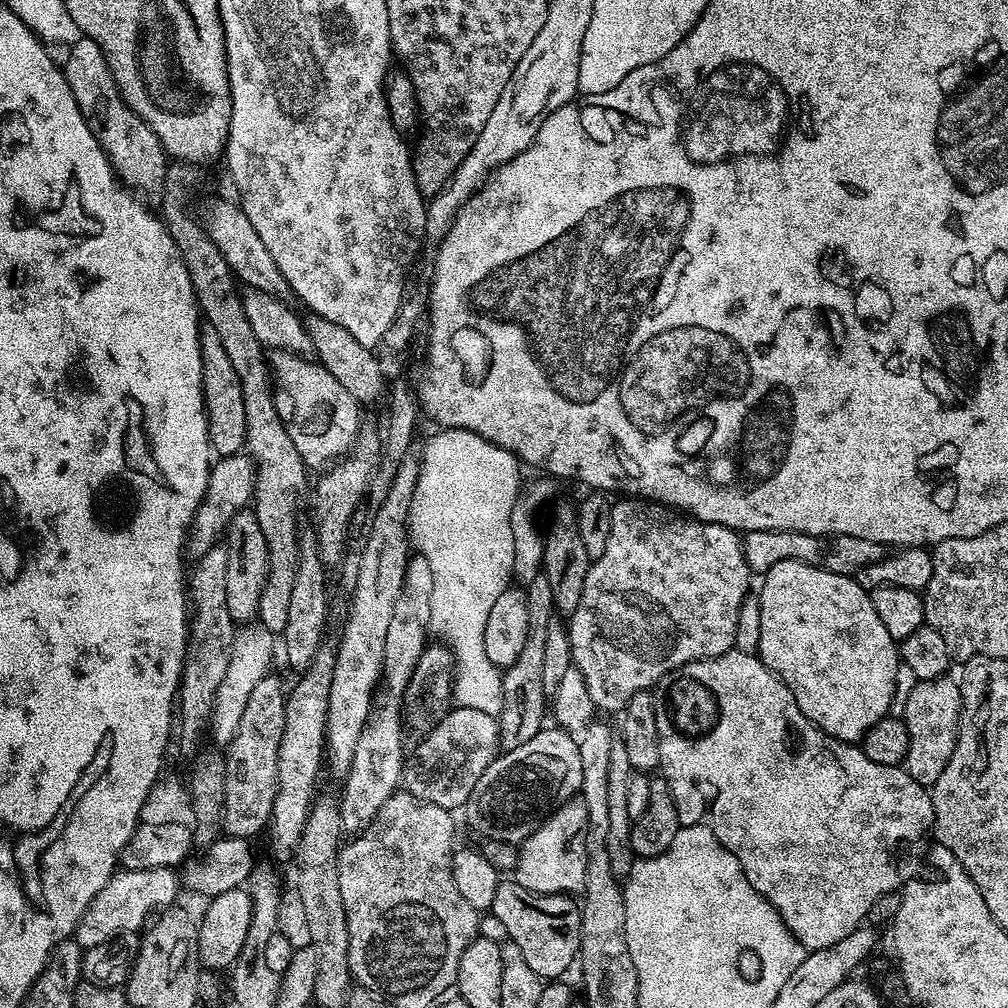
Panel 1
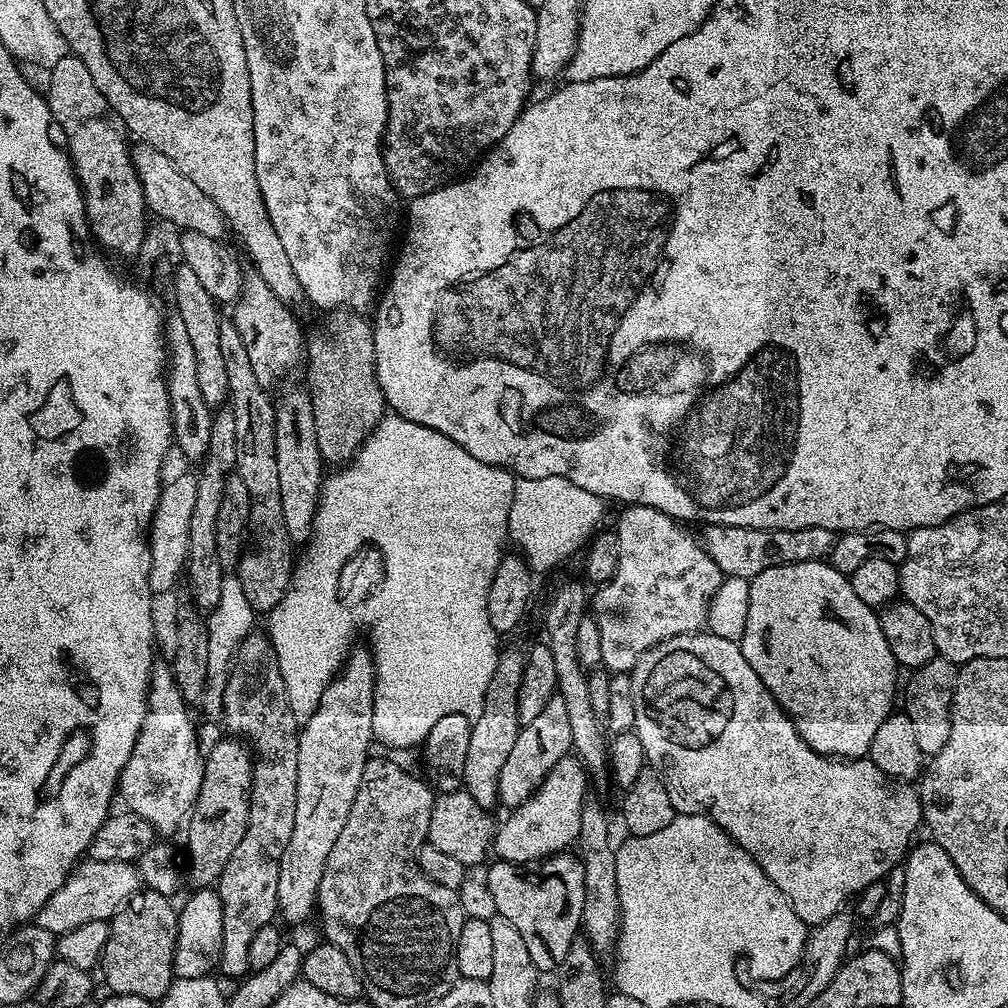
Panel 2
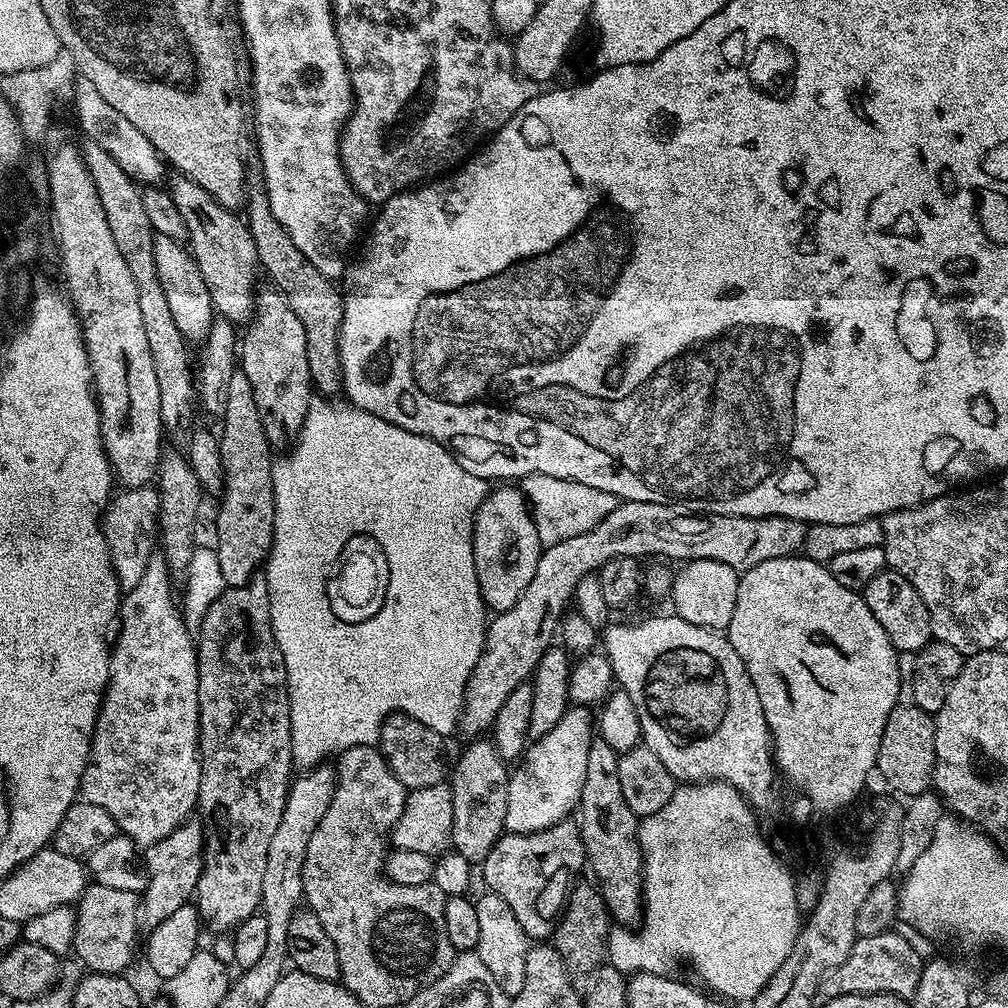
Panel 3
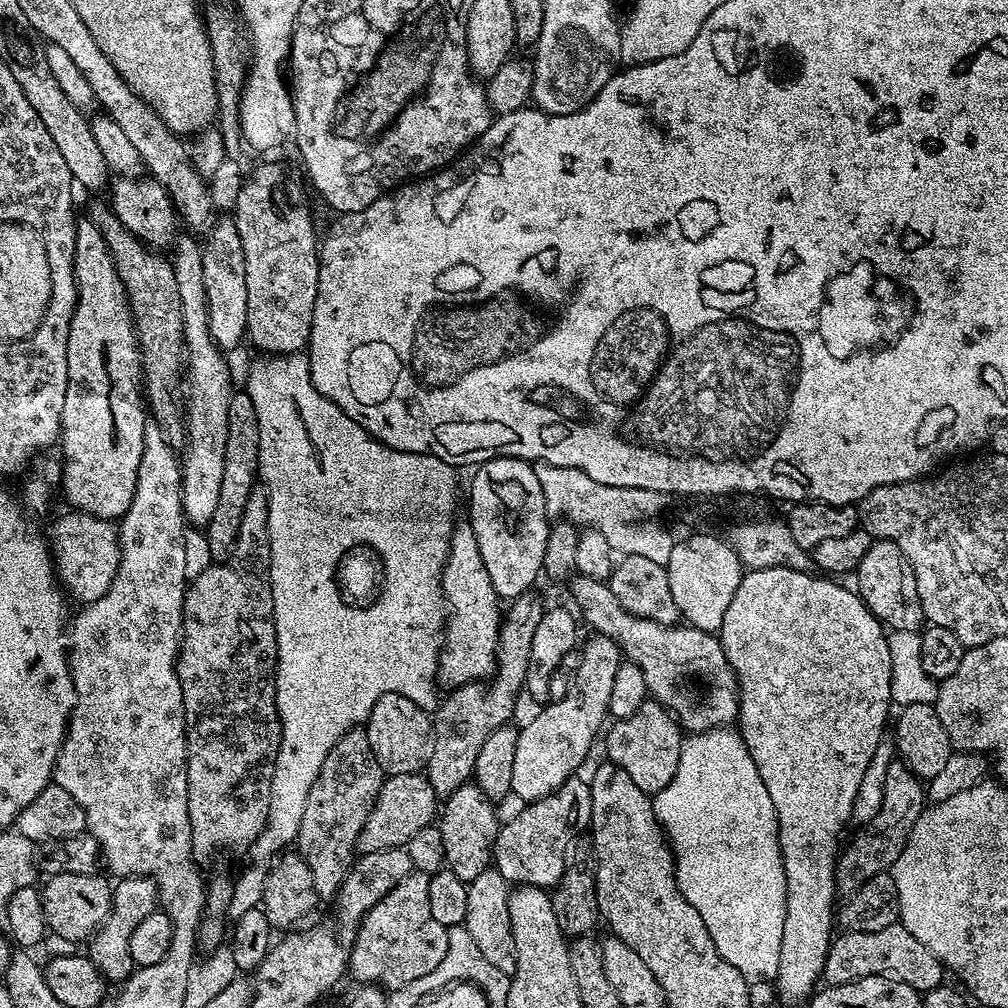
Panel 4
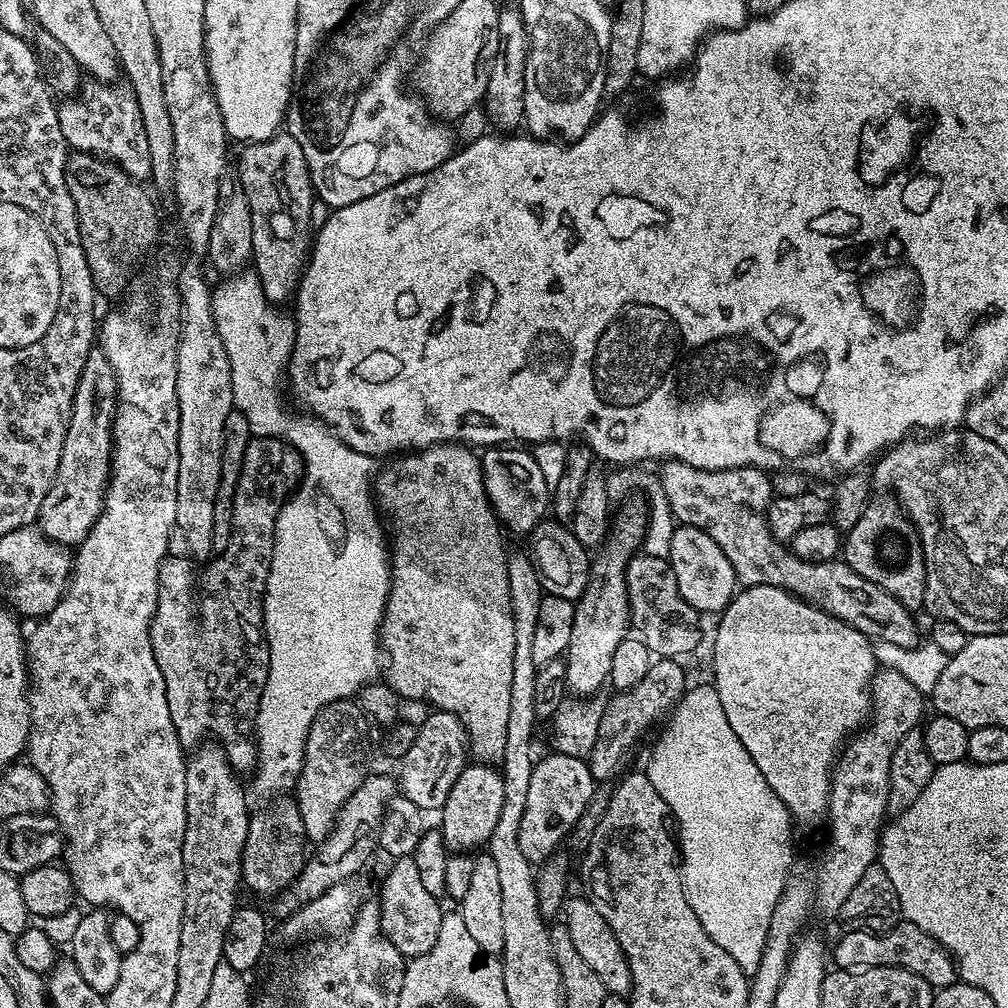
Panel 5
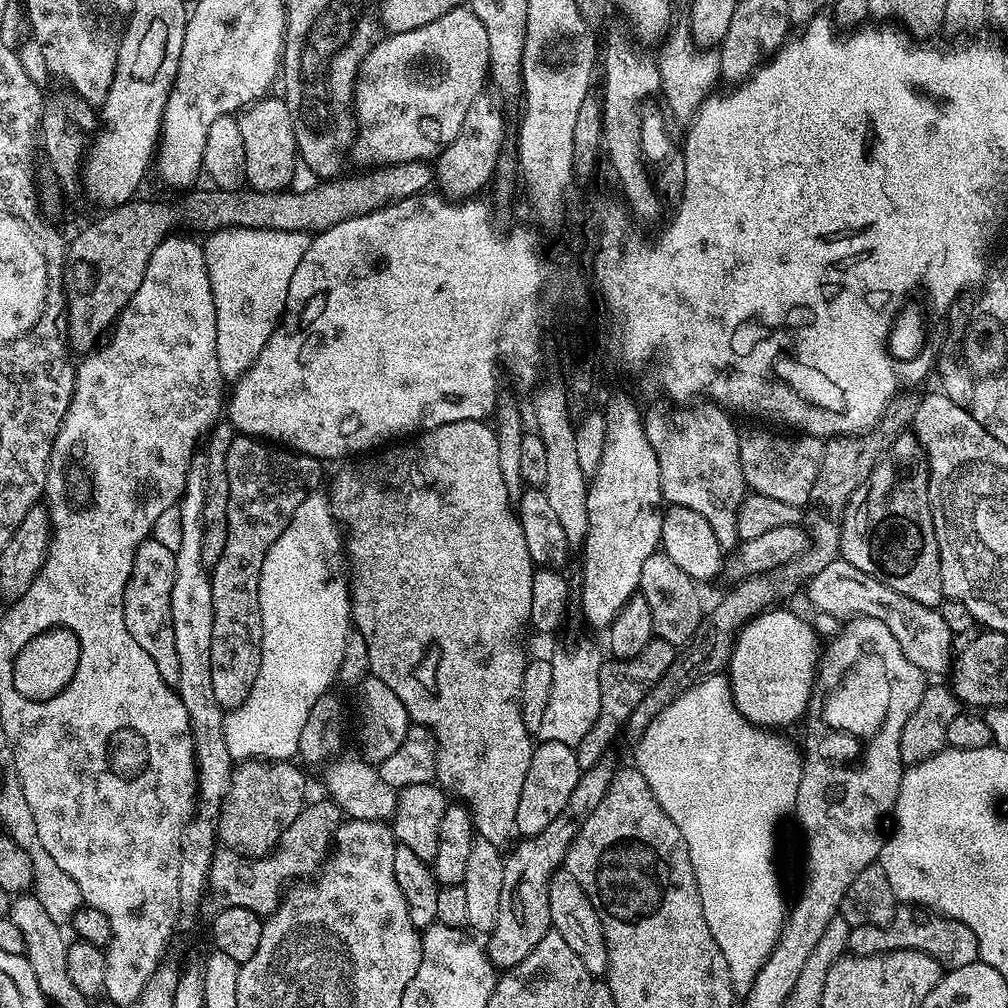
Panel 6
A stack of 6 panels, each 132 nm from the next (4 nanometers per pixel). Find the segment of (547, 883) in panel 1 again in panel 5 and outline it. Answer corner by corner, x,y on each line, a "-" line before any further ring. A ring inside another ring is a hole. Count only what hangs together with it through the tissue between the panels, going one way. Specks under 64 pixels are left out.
625,503
620,513
615,513
608,539
595,553
588,573
586,590
575,601
574,627
570,630
568,651
563,657
564,678
569,689
577,697
592,698
599,688
606,684
610,674
610,661
614,650
630,632
631,608
628,605
626,574
628,560
641,547
648,527
648,513
645,505

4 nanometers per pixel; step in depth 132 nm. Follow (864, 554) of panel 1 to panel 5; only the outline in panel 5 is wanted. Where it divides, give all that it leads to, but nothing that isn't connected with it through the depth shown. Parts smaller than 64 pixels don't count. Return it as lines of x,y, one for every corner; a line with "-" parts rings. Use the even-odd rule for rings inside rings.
432,710
429,713
418,724
410,750
406,750
399,761
398,792
399,795
410,798
410,802
414,802
414,806
421,810
439,810
444,807
446,798
450,798
450,786
454,786
458,774
469,759
470,745
467,730
453,712

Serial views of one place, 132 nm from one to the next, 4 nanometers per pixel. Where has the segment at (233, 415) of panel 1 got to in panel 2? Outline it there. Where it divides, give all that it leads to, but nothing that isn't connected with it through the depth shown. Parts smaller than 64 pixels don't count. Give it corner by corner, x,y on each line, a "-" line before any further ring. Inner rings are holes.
181,263
172,280
172,296
176,299
175,312
182,318
190,338
190,346
194,346
194,358
198,366
198,391
202,394
202,402
206,402
212,410
219,409
228,399
228,383
226,382
226,365
222,359
222,346
218,346
218,334
222,313
219,312
217,300
210,296
202,286
200,279
190,270
190,266

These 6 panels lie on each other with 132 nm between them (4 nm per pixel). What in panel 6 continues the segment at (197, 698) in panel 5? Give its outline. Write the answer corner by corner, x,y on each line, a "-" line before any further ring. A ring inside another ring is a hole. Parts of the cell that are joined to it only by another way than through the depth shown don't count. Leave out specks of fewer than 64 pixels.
237,434
230,442
230,450
226,454
226,474
230,482
230,514
228,515
228,533
226,534
226,550
222,550
222,558
218,558
216,564
211,565
212,597
214,598
214,638
210,642
210,666
214,678
214,698
218,698
221,708
231,710
246,700
246,694
250,694
250,686
254,686
254,678
258,678
258,666
262,666
262,614
258,602
258,582
262,574
262,562
266,562
266,554
274,542
278,542
278,534
286,530
290,518
294,518
294,510
306,502
311,492
321,487
320,479
324,476
325,465
316,456
307,456
304,452
293,452
290,448
277,446
267,440
261,440
255,436
-
151,538
143,540
134,554
134,570
128,579
124,595
124,617
130,638
154,658
158,674
166,683
175,685
178,678
178,650
174,650
174,626
170,618
170,590
174,586
174,558
176,554
166,550
162,542

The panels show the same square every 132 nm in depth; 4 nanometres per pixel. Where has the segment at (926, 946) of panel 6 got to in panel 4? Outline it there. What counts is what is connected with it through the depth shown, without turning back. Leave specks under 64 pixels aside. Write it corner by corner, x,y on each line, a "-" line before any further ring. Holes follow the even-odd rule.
899,922
874,933
841,931
833,939
826,954
822,980
825,985
845,984
859,976
892,976
910,985
918,993
929,992
945,983
946,969
914,934
906,930

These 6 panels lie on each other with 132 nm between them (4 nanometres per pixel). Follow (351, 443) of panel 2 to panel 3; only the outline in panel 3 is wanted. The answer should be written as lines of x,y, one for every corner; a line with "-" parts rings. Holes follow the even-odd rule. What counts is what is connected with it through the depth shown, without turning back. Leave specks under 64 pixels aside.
249,167
246,172
246,223
254,238
256,259
263,273
265,270
276,283
273,284
275,291
284,295
290,310
294,310
294,314
298,314
302,321
302,327
306,330
306,362
310,362
310,378
315,391
321,397
332,398
341,391
344,382
340,365
340,327
344,297
341,289
321,272
314,270
302,250
290,242
290,234
286,234
282,222
278,222
270,210
270,198
264,192
263,183
264,173
259,167

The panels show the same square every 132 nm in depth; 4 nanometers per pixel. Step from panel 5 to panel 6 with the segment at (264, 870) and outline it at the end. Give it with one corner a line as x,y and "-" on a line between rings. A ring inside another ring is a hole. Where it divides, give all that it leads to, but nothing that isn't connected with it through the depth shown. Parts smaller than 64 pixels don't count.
241,761
232,772
230,790
217,823
221,843
243,856
260,859
269,855
290,824
304,808
306,778
291,761

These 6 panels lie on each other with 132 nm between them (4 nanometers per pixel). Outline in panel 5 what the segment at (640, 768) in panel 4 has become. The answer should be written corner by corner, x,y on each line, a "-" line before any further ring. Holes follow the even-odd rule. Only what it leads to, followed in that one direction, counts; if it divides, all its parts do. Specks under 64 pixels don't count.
657,659
650,666
650,674
646,674
642,682
638,682
633,688
617,691
616,697
605,703
592,752
586,757
588,769
598,782
611,781
611,776
624,764
623,756
643,738
644,731
654,727
656,723
659,725
684,697
686,683
684,684
684,668
680,664
679,659

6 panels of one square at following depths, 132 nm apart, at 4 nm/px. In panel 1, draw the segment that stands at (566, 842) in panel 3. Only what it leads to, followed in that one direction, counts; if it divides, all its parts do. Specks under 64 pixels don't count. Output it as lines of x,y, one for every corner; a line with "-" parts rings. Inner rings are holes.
501,879
500,885
496,890
496,897
492,903
490,912
506,926
508,939
512,940
522,950
522,958
526,958
526,963
530,965
530,970
538,974
545,981
552,982
567,970
571,964
575,965
578,960
580,950
580,921
582,919
581,909
578,907
571,895
561,894
559,896
543,896
537,892
526,890
526,886
517,884
515,879

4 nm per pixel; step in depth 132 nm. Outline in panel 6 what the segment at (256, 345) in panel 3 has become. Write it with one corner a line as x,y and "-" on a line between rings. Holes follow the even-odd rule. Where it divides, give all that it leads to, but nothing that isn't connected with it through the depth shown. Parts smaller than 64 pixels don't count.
269,94
262,100
253,100
238,116
238,130
242,130
242,150
244,151
244,179
247,187
271,194
285,191
293,183
298,163
294,122
290,118
288,103
279,95

